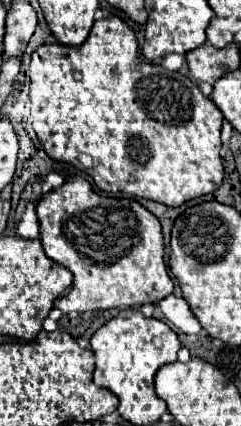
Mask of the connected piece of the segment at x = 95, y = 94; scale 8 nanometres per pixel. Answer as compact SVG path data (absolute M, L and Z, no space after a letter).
M118 16L96 20L90 36L80 46L40 46L30 62L30 102L32 126L46 154L52 160L74 164L80 170L84 166L78 162L78 156L92 156L94 164L84 172L92 176L102 192L126 192L176 208L188 200L216 192L224 180L220 156L222 112L212 100L204 98L188 76L144 60L138 52L136 34Z

